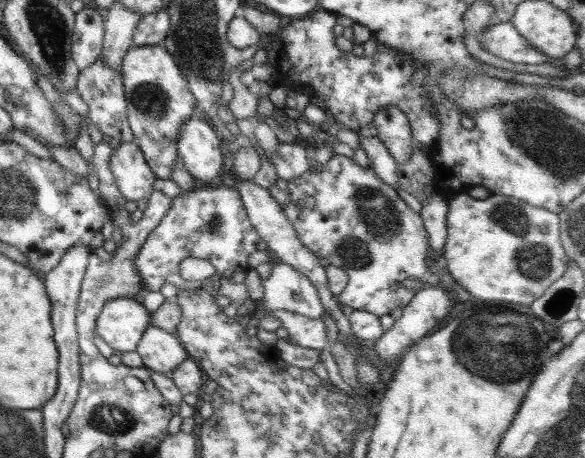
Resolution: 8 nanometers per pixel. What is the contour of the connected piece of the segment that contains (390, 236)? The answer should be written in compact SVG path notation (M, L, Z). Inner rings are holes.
M334 155L326 164L317 164L317 162L310 162L310 167L314 167L317 172L306 172L299 176L298 178L293 178L288 180L288 189L286 190L290 196L289 203L293 204L299 202L299 200L304 201L304 205L301 209L296 212L296 216L288 216L288 220L294 227L300 242L308 249L310 252L318 255L320 258L326 258L330 264L341 268L349 278L345 289L336 296L337 301L342 305L350 306L353 310L362 310L364 312L369 312L374 316L381 317L384 314L388 314L394 308L406 306L411 302L415 291L412 289L407 289L401 286L396 290L392 290L391 286L396 283L406 280L406 278L412 278L412 276L417 276L421 283L424 285L431 284L432 286L439 286L440 288L446 289L444 284L444 279L439 279L435 274L432 274L429 270L429 264L427 260L437 260L439 258L435 257L431 246L429 245L429 234L421 222L421 216L414 212L411 207L409 207L402 197L397 193L396 188L386 184L371 168L360 167L353 159L346 157L345 155Z

